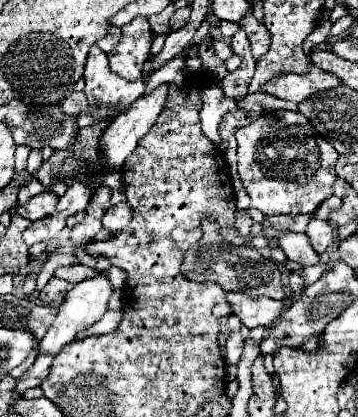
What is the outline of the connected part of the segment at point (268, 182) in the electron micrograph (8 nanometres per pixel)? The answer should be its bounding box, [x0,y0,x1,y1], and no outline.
[235,110,337,214]

